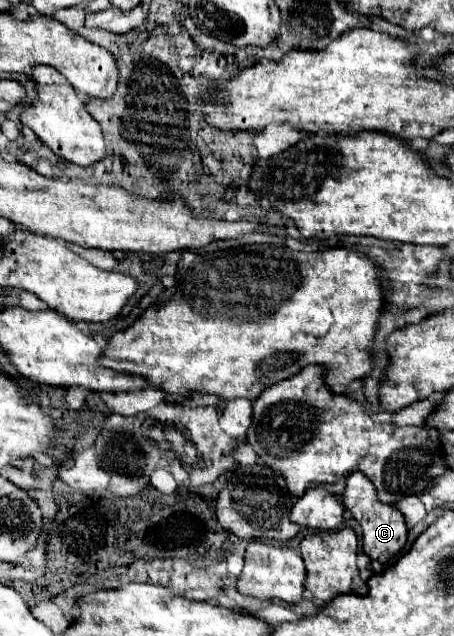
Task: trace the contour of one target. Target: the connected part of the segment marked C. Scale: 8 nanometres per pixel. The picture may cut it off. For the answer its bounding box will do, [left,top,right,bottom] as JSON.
[344,474,406,560]

